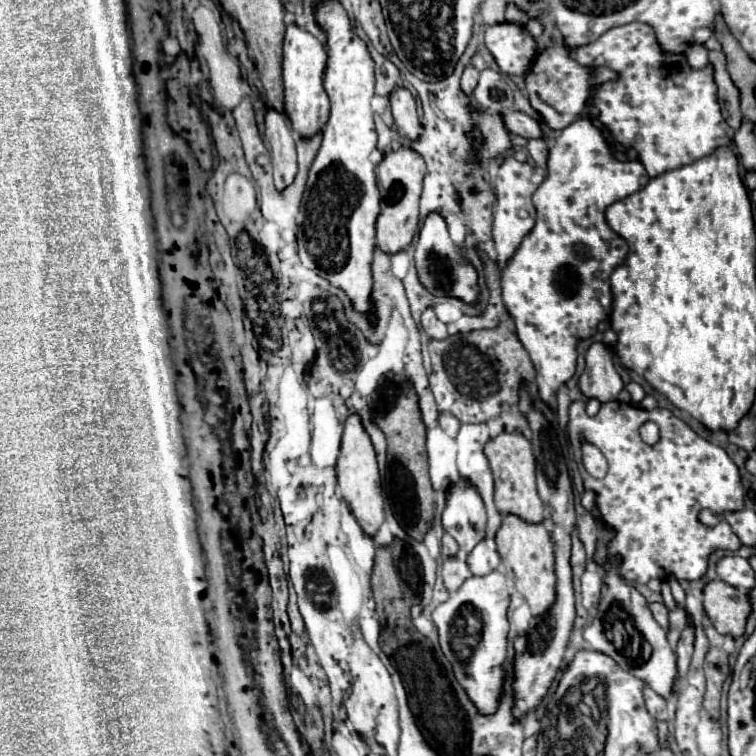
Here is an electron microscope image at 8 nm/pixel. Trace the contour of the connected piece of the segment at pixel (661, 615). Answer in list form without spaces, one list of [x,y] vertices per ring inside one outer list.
[[[650,604],[650,610],[652,610],[656,622],[658,622],[660,626],[668,628],[668,610],[666,610],[666,606],[664,606],[664,604]]]

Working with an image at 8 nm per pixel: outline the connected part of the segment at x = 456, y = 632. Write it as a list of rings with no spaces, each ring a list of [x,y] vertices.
[[[494,570],[492,574],[482,578],[468,578],[460,586],[460,590],[456,590],[432,612],[432,620],[440,630],[442,652],[452,662],[456,680],[466,688],[470,700],[482,714],[496,712],[498,698],[502,696],[502,662],[506,658],[508,604],[510,594],[506,588],[506,576],[500,570]]]

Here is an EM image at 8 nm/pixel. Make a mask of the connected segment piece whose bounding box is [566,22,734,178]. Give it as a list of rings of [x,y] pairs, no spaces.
[[[632,22],[624,26],[616,26],[604,32],[596,42],[566,48],[572,60],[582,66],[606,66],[618,74],[616,80],[600,86],[592,98],[592,104],[598,108],[600,122],[612,132],[614,140],[624,148],[634,148],[638,152],[638,160],[644,164],[650,178],[660,176],[662,172],[676,170],[680,166],[692,164],[708,154],[712,154],[720,146],[728,146],[734,138],[734,130],[724,122],[720,114],[716,82],[712,78],[712,64],[706,64],[700,70],[692,70],[684,58],[684,54],[666,54],[662,46],[656,42],[656,34],[652,26]]]

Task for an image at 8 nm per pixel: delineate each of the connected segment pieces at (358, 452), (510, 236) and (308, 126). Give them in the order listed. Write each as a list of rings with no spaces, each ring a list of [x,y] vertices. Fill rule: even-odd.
[[[356,414],[348,416],[344,422],[344,434],[342,434],[342,446],[340,446],[340,456],[336,464],[336,474],[338,474],[338,490],[340,490],[342,500],[348,504],[348,508],[356,516],[364,534],[374,538],[384,522],[385,496],[382,494],[380,473],[376,466],[376,454],[374,454],[372,442],[362,428],[360,416]]]
[[[512,156],[502,162],[502,166],[498,170],[498,176],[494,180],[498,206],[496,206],[496,214],[494,214],[494,222],[492,222],[492,240],[494,240],[496,254],[498,254],[496,256],[498,262],[502,262],[502,264],[508,262],[514,256],[514,252],[518,250],[524,236],[534,228],[536,210],[534,210],[534,204],[532,204],[532,194],[540,186],[542,180],[544,180],[544,174],[538,172],[536,168],[532,168],[526,162],[518,162]]]
[[[296,24],[286,26],[284,38],[284,64],[282,64],[282,79],[284,86],[284,106],[286,118],[290,120],[292,128],[300,132],[300,136],[314,136],[320,132],[328,120],[328,94],[322,86],[322,76],[328,62],[328,50],[324,44],[314,38],[310,32]]]

